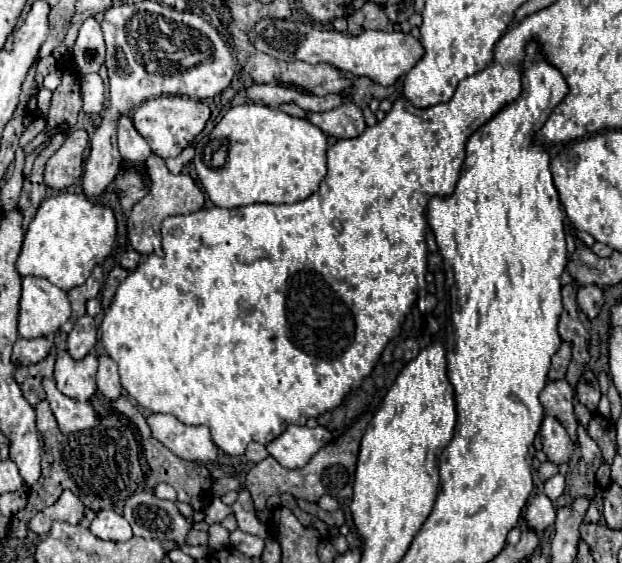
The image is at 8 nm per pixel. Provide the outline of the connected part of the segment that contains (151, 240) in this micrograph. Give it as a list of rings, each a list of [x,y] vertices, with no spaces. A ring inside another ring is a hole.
[[[154,154],[146,160],[146,170],[152,178],[152,188],[150,192],[134,204],[132,212],[130,212],[130,224],[128,224],[128,238],[130,238],[130,244],[134,250],[138,252],[154,252],[154,254],[163,257],[164,252],[161,245],[161,233],[160,225],[164,218],[168,216],[174,216],[174,214],[190,214],[190,212],[196,212],[204,206],[204,192],[196,186],[194,178],[188,174],[188,172],[182,172],[178,176],[170,174],[164,160],[162,158],[156,158]],[[140,222],[142,224],[142,234],[134,232],[134,224]]]

